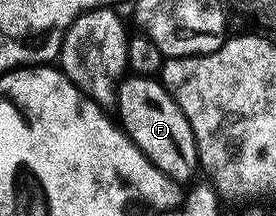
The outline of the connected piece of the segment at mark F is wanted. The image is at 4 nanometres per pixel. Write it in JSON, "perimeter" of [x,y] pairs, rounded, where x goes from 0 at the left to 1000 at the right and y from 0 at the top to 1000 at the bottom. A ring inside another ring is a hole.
{"perimeter":[[[438,361],[417,468],[417,491],[435,495],[431,565],[446,602],[493,667],[493,685],[536,731],[536,750],[587,782],[591,810],[641,852],[678,852],[699,824],[692,810],[717,792],[710,639],[688,597],[688,560],[667,537],[652,491],[623,463],[623,440],[576,361],[464,361]]]}

